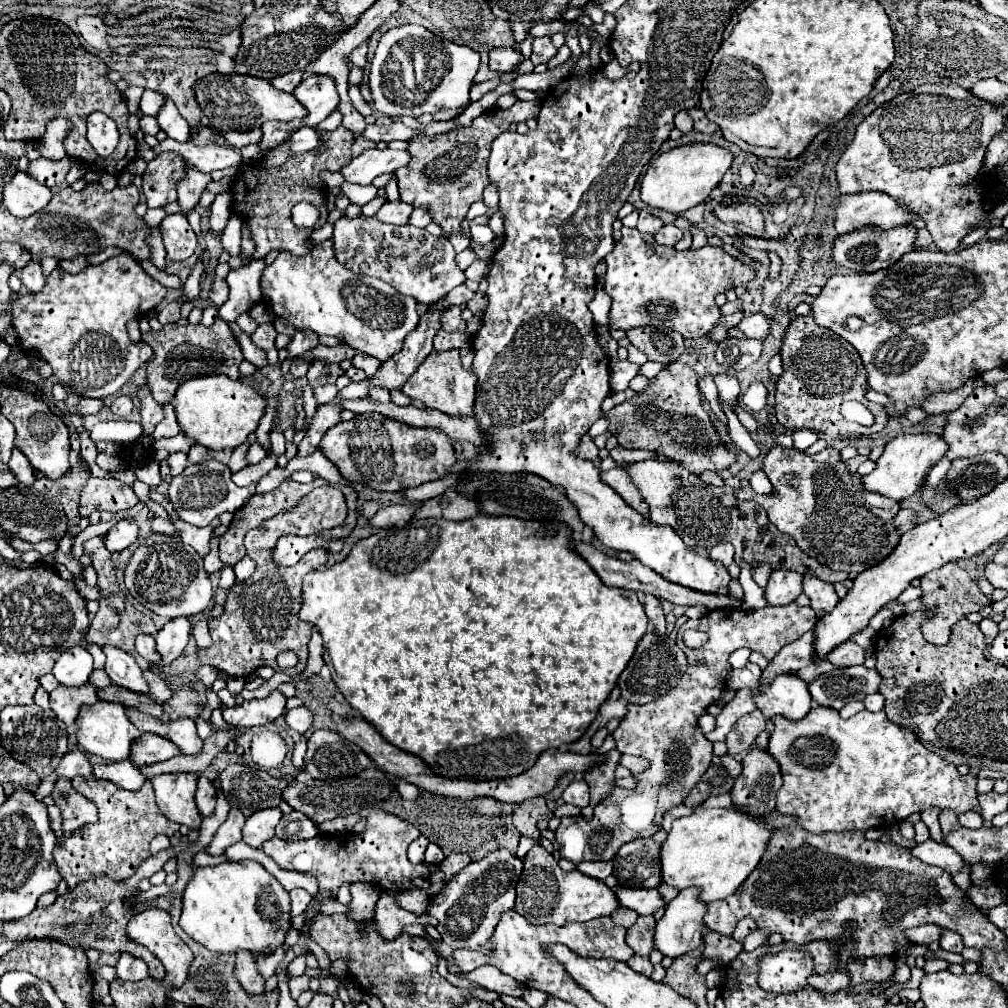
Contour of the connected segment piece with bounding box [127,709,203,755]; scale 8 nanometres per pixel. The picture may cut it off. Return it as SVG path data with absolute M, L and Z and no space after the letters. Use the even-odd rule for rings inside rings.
M127 709L127 715L143 733L155 733L169 741L173 741L181 753L195 755L203 747L203 741L197 735L193 719L175 719L175 721L161 721L157 717L139 713L137 709Z

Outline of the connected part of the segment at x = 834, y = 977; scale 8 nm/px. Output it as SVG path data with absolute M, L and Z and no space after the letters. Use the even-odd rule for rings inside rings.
M835 971L835 973L825 973L821 977L817 977L817 985L815 989L823 991L823 993L833 993L837 989L843 989L849 985L849 977L843 971Z

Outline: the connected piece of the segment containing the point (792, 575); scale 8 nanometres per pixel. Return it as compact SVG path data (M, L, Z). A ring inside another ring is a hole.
M773 571L765 587L767 605L787 605L803 593L801 573L797 571Z

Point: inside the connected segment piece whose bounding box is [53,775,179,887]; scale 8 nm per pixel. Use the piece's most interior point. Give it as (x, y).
(118, 843)

